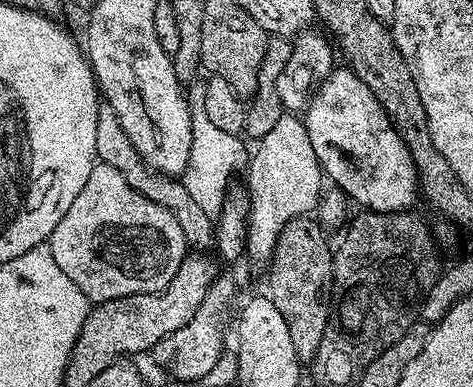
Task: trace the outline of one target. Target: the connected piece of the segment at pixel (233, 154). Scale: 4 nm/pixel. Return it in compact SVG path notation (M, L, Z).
M196 92L196 95L191 95L190 105L192 107L190 160L184 169L182 181L186 192L190 192L190 196L199 204L202 208L202 212L219 216L222 212L222 204L227 200L229 189L233 185L234 179L232 179L232 177L235 176L236 169L238 169L240 165L240 169L245 165L245 139L238 134L222 132L222 128L217 128L217 126L211 122L210 116L206 116L203 93Z

